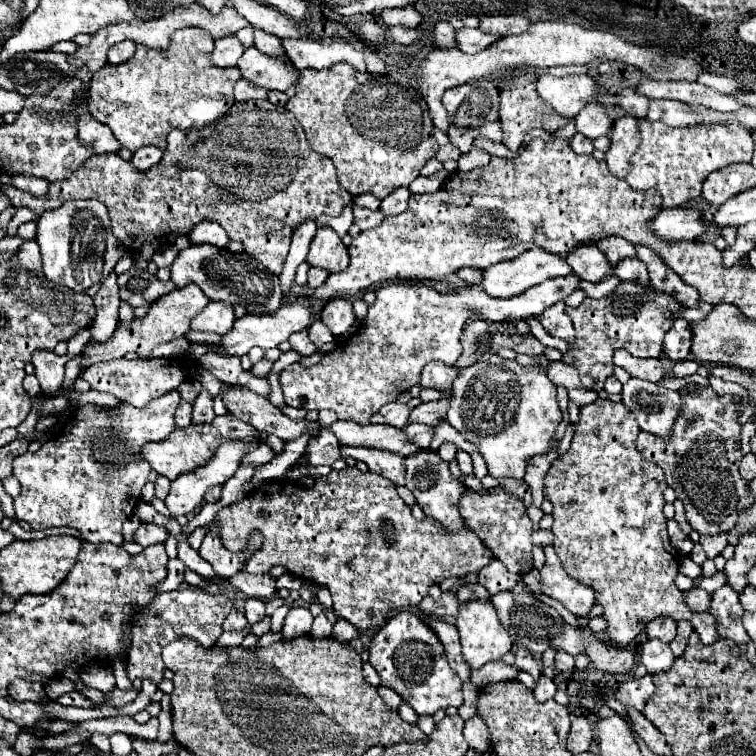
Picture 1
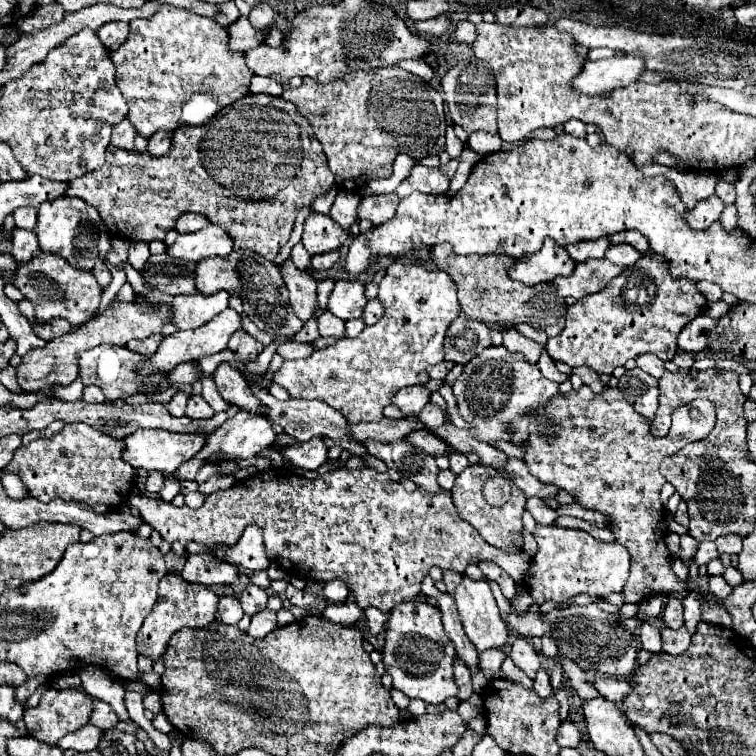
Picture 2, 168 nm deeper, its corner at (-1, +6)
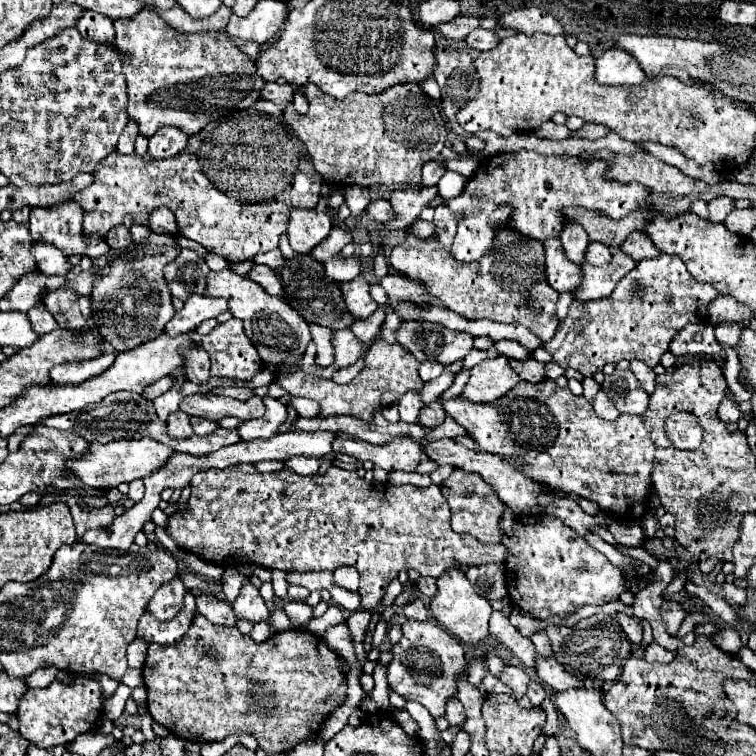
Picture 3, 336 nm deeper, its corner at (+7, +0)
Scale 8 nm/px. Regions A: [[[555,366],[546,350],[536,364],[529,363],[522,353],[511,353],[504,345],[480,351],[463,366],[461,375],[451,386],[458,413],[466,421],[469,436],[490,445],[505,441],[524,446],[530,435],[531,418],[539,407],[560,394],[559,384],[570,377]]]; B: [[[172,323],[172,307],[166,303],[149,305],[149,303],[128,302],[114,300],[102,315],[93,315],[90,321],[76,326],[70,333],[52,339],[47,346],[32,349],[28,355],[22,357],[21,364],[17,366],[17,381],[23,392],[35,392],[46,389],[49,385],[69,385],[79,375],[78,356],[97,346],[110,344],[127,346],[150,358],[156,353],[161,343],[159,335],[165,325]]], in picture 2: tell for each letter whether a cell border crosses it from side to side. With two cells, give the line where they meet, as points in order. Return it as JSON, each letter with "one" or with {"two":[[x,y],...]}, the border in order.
{"A":{"two":[[536,363],[536,366],[544,376],[558,384]]},"B":{"two":[[152,335],[132,339],[125,345]]}}

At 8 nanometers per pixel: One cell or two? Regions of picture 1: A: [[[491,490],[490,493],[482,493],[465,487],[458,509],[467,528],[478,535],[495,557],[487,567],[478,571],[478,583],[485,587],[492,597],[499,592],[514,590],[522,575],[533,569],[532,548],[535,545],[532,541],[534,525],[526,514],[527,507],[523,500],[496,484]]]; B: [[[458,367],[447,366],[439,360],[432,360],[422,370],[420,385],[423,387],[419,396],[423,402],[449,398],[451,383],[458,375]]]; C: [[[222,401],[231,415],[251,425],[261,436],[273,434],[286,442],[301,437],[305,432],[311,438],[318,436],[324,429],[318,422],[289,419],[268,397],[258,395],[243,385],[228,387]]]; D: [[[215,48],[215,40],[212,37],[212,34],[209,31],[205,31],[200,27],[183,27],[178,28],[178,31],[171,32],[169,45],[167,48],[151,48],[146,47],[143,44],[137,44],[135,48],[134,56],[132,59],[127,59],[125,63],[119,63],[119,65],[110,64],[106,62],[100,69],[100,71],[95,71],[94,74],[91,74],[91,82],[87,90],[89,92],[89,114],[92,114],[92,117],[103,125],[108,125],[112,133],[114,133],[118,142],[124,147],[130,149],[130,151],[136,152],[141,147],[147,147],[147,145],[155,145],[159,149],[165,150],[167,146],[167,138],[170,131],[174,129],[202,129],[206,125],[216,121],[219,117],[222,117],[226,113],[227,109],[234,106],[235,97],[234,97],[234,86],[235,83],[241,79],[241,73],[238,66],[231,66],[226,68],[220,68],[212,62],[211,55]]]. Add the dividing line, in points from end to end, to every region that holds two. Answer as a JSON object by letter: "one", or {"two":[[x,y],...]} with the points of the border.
{"A":{"two":[[495,558],[509,570],[521,575]]},"B":{"two":[[423,388],[432,387],[449,391]]},"C":"one","D":"one"}

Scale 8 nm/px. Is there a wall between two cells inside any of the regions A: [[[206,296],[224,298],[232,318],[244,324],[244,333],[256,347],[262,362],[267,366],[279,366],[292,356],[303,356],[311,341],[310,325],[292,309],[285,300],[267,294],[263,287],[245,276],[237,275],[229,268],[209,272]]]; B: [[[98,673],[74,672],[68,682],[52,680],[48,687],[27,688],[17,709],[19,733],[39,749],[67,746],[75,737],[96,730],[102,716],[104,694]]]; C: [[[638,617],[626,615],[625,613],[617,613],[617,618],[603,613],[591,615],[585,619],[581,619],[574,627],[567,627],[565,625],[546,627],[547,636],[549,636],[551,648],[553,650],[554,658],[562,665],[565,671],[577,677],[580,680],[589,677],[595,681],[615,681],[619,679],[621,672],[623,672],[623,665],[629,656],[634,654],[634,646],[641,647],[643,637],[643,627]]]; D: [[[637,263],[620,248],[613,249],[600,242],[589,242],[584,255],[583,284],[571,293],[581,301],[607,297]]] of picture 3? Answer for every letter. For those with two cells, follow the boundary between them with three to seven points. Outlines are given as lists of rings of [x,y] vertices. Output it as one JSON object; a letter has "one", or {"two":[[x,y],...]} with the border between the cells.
{"A":"one","B":"one","C":{"two":[[617,618],[618,625],[633,646]]},"D":{"two":[[613,249],[610,260],[606,265],[598,266],[586,261],[584,262]]}}

